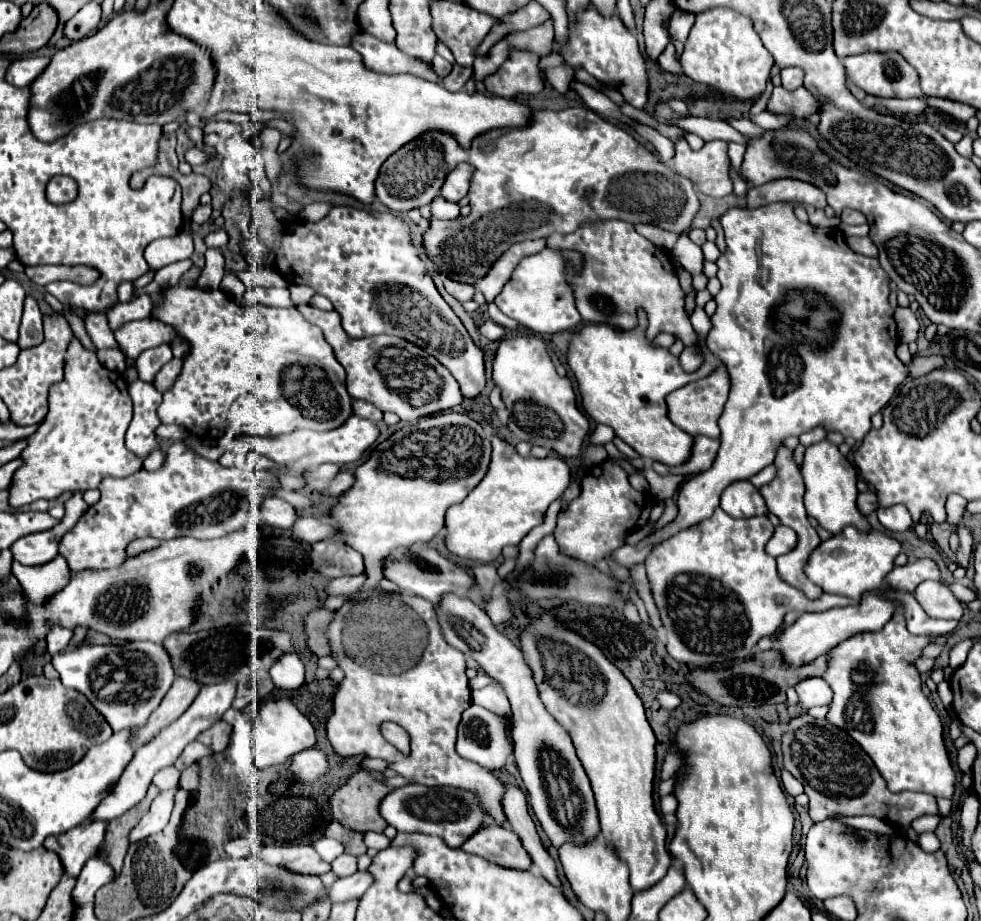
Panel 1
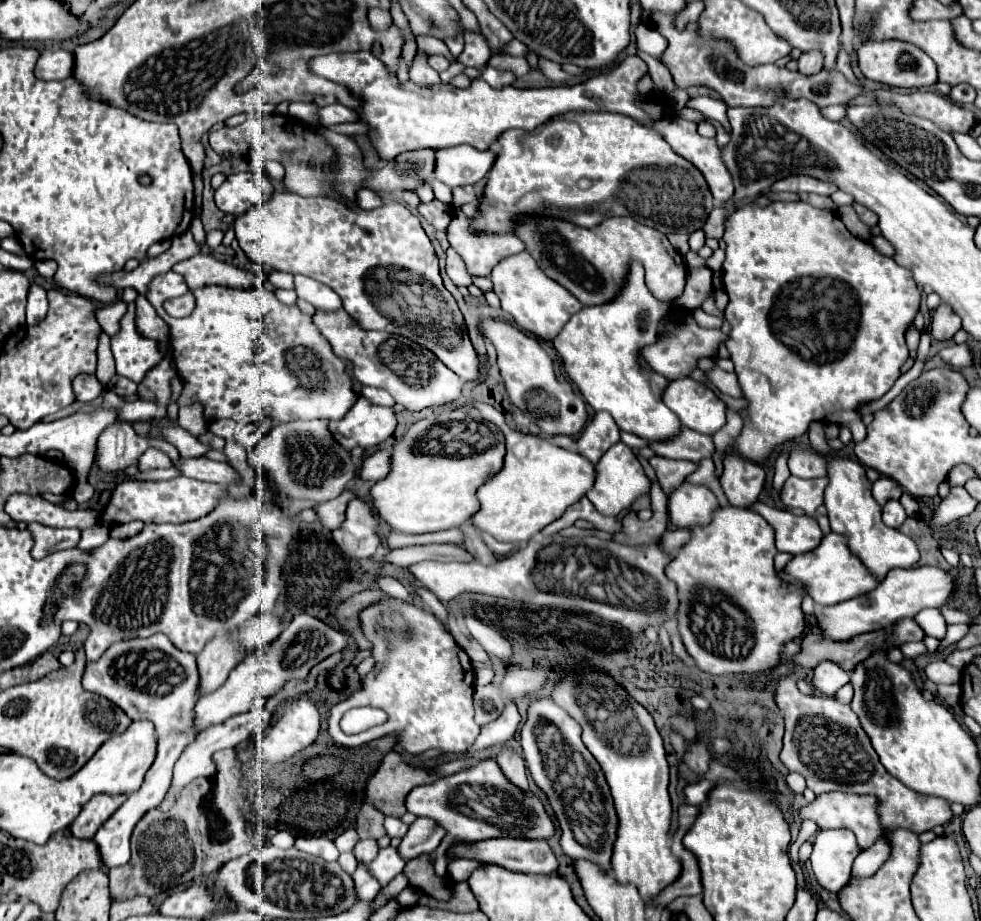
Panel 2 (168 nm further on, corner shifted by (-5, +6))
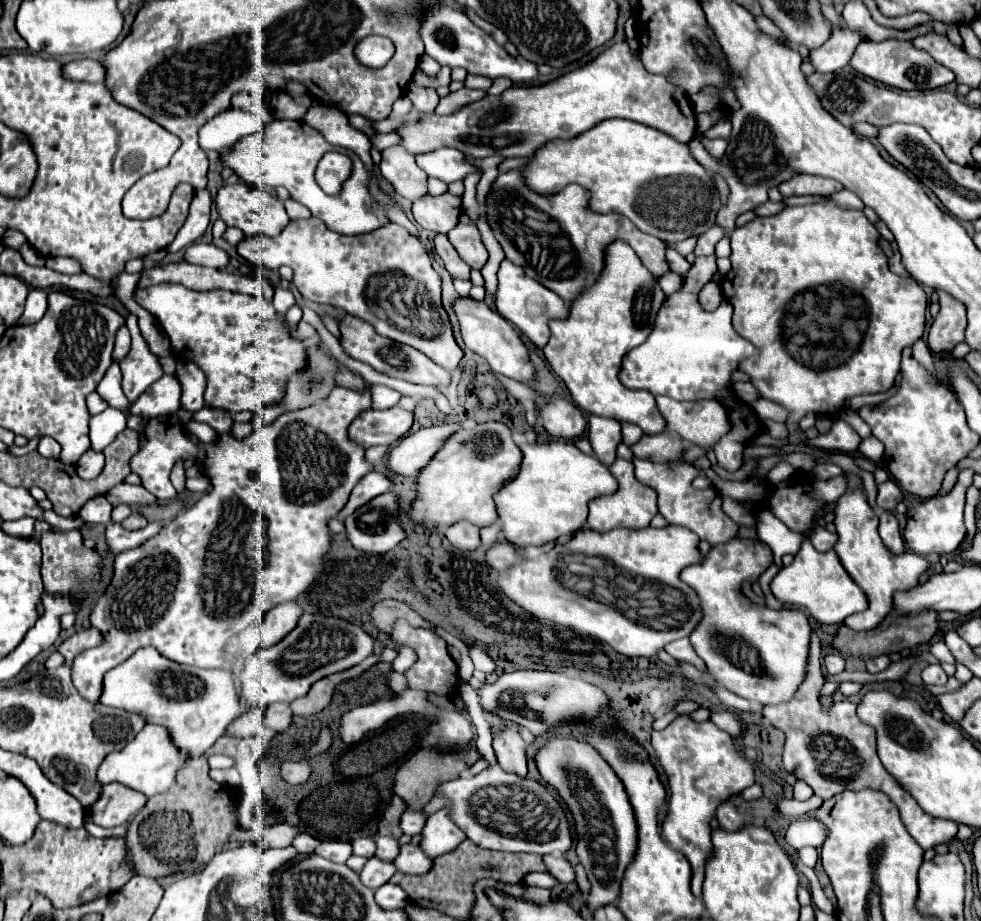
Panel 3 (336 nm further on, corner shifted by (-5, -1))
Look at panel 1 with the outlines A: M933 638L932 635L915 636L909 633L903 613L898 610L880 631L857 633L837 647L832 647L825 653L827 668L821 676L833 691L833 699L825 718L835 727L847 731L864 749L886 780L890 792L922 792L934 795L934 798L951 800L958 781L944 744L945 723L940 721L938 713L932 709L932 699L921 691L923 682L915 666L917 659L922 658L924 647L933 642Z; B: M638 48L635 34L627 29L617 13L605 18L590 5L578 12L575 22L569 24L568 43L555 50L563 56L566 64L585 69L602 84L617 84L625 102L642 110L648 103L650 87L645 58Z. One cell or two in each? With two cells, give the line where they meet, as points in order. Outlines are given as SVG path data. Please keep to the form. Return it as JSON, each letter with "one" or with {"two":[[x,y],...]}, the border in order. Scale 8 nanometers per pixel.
{"A":"one","B":"one"}

